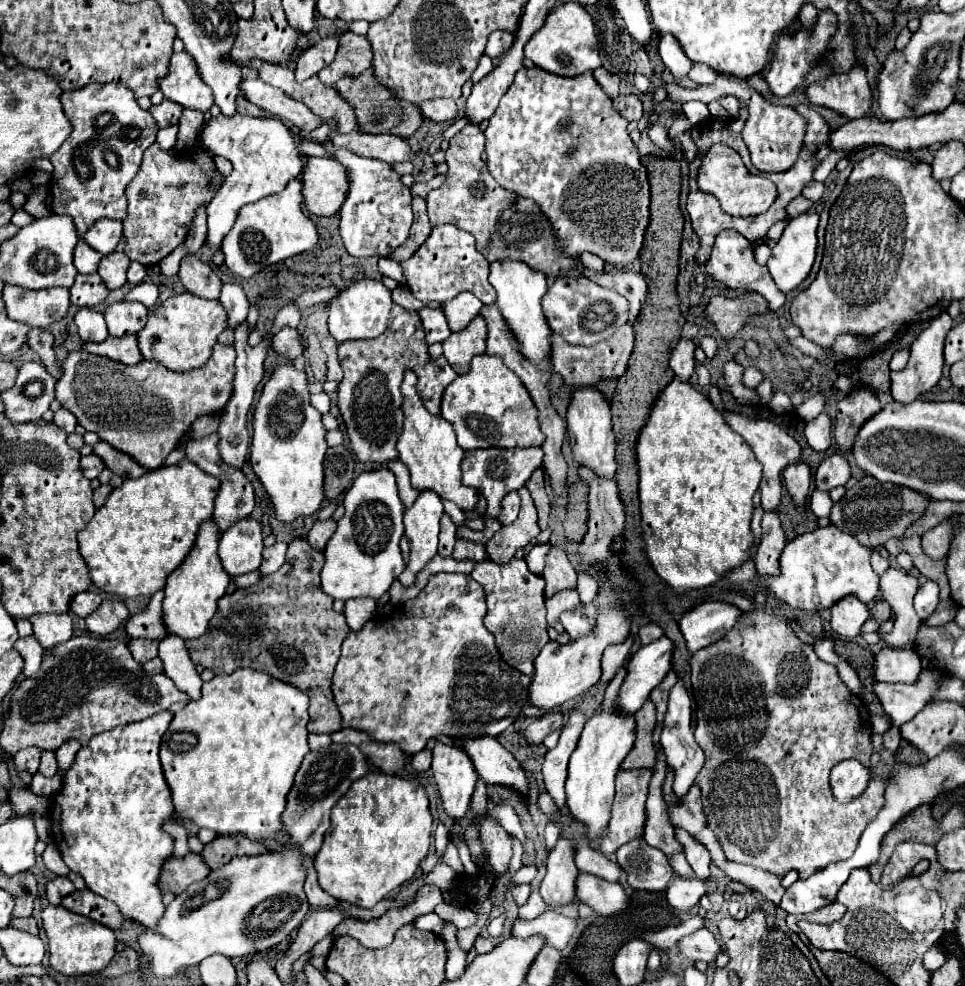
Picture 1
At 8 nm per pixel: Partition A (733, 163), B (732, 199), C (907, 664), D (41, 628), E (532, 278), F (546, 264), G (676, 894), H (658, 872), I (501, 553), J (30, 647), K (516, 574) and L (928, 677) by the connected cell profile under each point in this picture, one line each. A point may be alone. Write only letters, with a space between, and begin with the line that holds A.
A B
C
D
E
F
G
H
I
J
K
L

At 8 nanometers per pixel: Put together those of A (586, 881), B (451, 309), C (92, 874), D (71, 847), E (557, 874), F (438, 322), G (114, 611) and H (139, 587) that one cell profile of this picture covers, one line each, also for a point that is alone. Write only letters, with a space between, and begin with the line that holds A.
A
B
C D
E
F
G
H

